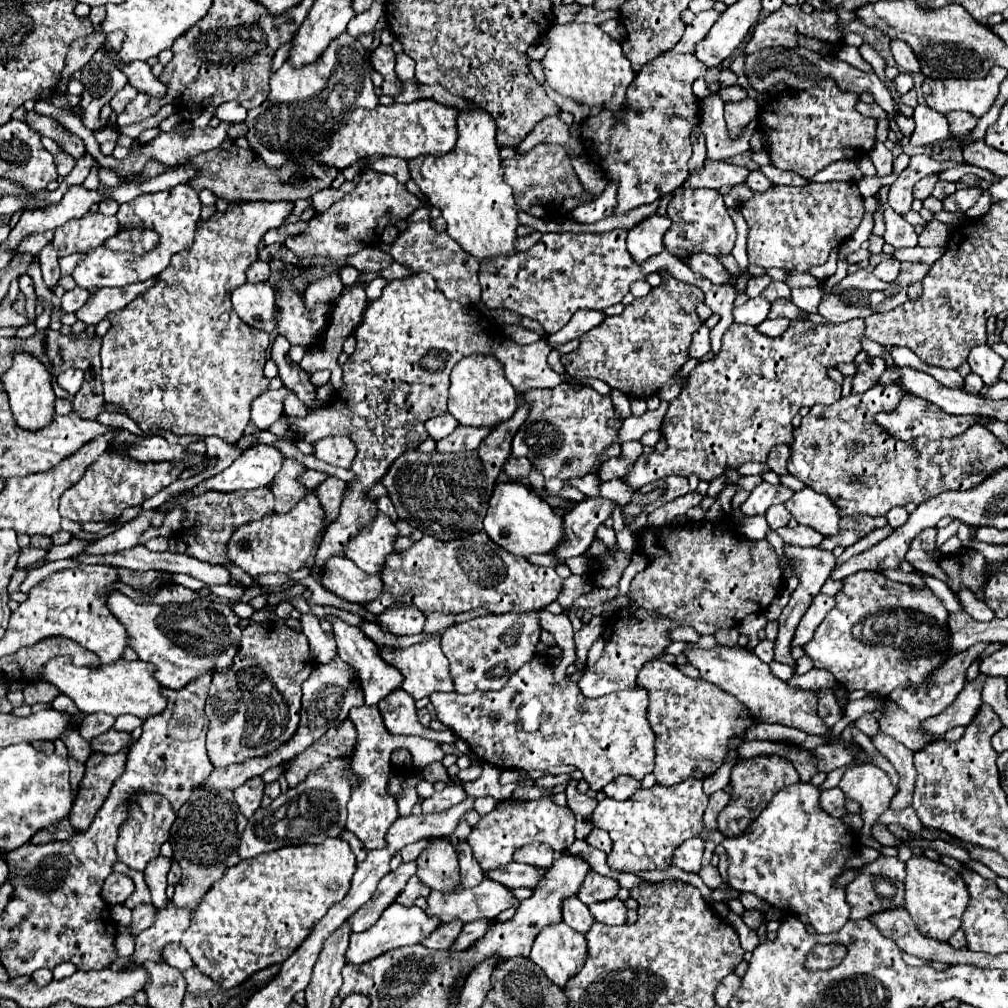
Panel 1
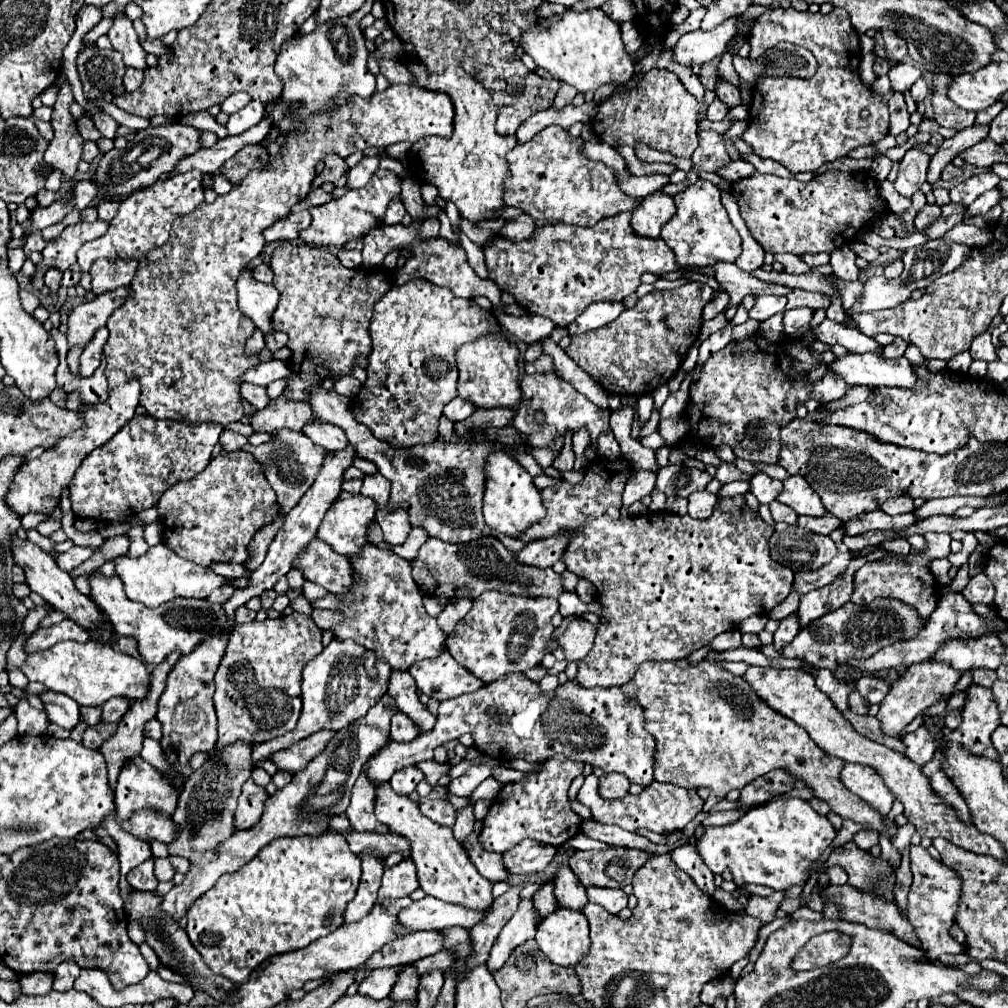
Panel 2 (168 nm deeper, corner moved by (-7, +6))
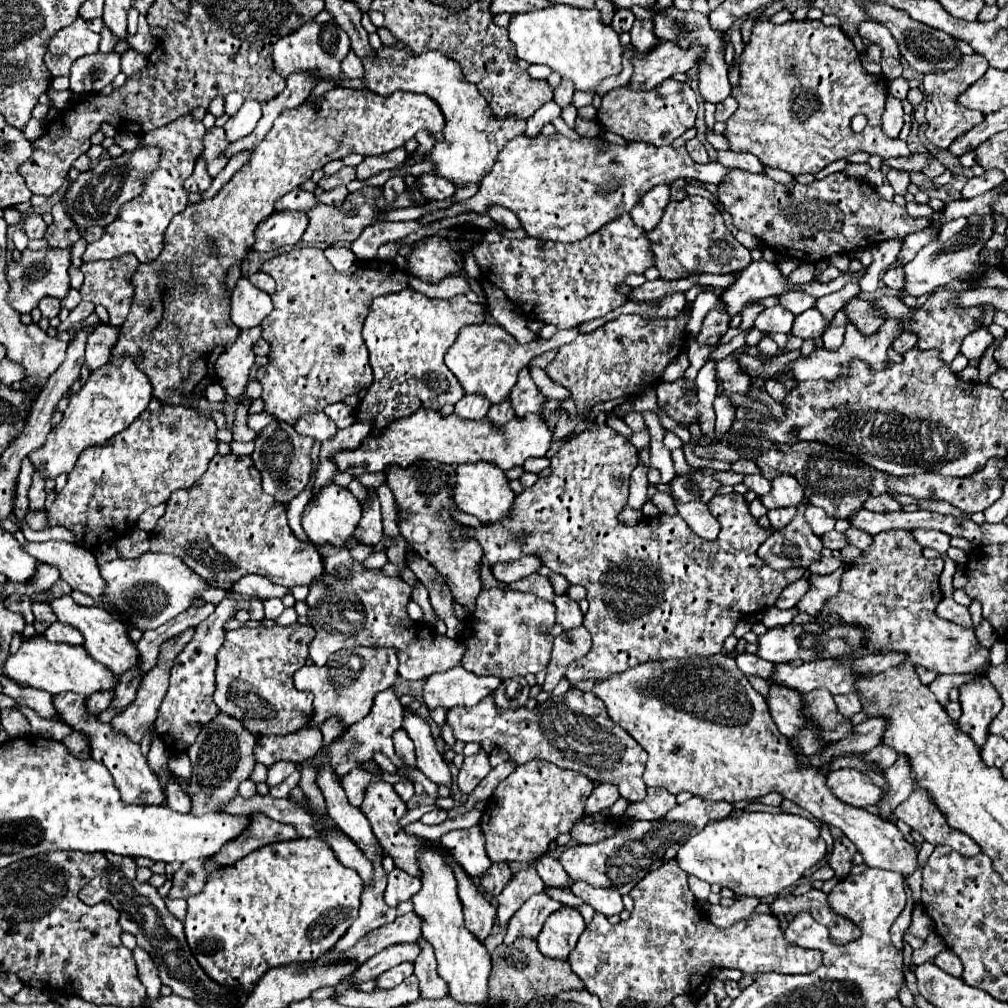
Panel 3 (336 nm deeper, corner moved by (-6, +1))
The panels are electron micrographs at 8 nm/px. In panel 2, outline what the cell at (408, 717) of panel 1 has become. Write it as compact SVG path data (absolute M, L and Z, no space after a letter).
M396 711L392 717L392 731L390 731L392 741L398 743L408 743L414 741L418 737L418 727L414 725L414 721L410 721L404 713Z

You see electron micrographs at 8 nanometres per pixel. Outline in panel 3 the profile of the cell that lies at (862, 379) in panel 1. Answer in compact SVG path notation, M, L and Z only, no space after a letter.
M903 332L903 334L893 342L893 350L899 352L899 354L905 354L907 350L915 348L915 344L917 344L917 338L913 338L911 332Z

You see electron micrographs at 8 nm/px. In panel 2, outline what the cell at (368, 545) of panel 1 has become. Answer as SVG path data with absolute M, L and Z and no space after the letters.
M342 491L324 515L316 537L342 555L358 555L366 543L366 529L374 521L374 515L374 499Z

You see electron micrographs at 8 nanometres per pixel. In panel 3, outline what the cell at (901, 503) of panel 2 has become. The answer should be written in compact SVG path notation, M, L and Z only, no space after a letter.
M873 496L871 500L865 502L867 510L875 510L875 512L891 512L891 510L901 510L903 506L893 498L893 496Z

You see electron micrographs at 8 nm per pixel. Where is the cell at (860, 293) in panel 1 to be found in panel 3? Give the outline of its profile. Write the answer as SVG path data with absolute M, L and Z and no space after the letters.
M969 216L969 224L965 226L965 232L959 232L947 242L933 242L905 266L905 288L901 290L903 296L923 296L939 286L945 286L953 280L959 280L967 272L977 272L979 270L979 252L985 246L985 242L993 234L993 216Z

